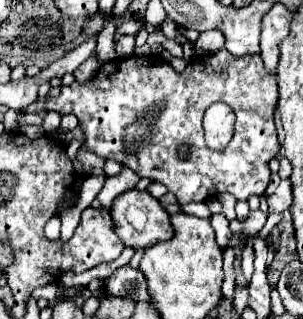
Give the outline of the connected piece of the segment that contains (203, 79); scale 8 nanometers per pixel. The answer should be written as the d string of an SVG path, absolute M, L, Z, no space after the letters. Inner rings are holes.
M221 48L221 50L217 50L215 54L209 54L209 56L201 58L201 62L199 62L199 60L189 62L187 68L185 68L183 72L175 72L175 68L173 68L163 56L129 56L129 58L119 58L119 60L107 62L107 64L103 64L103 66L99 68L99 72L97 72L89 82L83 82L83 84L73 82L71 86L61 86L59 96L55 96L55 98L45 98L45 108L47 108L47 110L53 110L53 112L59 112L61 116L63 116L63 114L75 114L75 116L79 118L81 126L85 128L85 144L89 146L91 152L95 152L97 156L101 156L101 158L105 158L105 160L109 160L109 158L111 158L111 160L117 160L119 164L123 164L123 166L135 170L139 176L147 176L147 178L151 178L151 180L155 180L155 182L165 184L167 190L173 192L173 194L179 198L179 204L183 206L183 204L189 204L189 202L205 202L207 198L219 196L219 194L223 194L223 192L233 194L237 200L247 200L247 198L253 196L253 194L255 194L255 196L261 196L261 194L265 192L265 188L267 188L267 184L269 184L269 180L271 180L269 162L279 154L279 142L277 142L277 132L275 132L275 122L273 122L273 114L275 114L275 110L277 110L277 100L279 100L279 94L277 94L277 76L275 76L273 72L265 70L263 60L261 60L259 56L235 58L235 56L231 56L225 48ZM213 102L227 102L227 104L233 108L235 116L237 116L233 138L231 138L231 142L229 142L223 150L219 150L219 152L217 152L217 150L211 150L211 148L205 144L203 126L201 126L203 112L205 112ZM183 142L187 142L187 144L191 146L191 156L189 156L187 160L179 160L177 154L175 154L175 152L177 152L177 146L183 144Z

